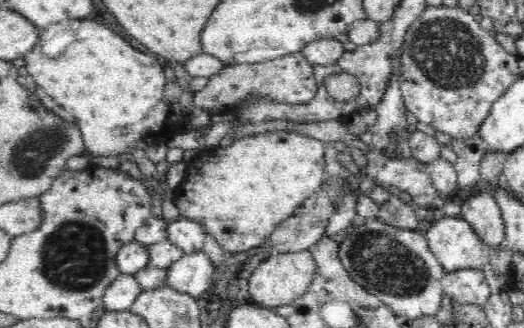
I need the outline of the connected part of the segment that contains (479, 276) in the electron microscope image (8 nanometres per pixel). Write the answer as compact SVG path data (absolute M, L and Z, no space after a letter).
M458 269L447 273L441 283L445 293L459 305L482 307L489 301L489 295L495 290L491 289L485 272L481 269Z

